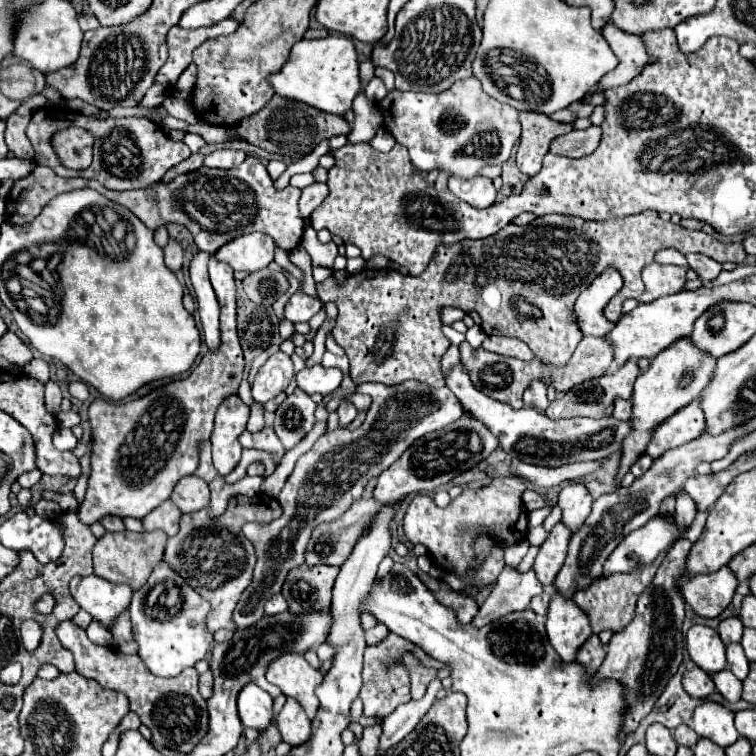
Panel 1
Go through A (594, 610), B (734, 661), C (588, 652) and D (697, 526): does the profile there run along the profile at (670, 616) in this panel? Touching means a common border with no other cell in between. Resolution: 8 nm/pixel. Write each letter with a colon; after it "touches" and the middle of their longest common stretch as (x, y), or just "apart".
A: touches (640, 594)
B: apart
C: touches (603, 660)
D: touches (687, 538)

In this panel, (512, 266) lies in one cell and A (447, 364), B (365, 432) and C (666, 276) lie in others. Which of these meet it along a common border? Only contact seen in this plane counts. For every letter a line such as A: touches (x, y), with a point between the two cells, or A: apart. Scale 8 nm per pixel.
A: touches (440, 361)
B: touches (402, 382)
C: touches (641, 278)

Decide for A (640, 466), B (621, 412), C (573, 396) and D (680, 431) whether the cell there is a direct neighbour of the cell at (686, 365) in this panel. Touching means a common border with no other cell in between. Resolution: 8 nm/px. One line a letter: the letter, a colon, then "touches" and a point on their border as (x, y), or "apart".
A: touches (635, 460)
B: touches (631, 407)
C: touches (633, 384)
D: touches (667, 419)

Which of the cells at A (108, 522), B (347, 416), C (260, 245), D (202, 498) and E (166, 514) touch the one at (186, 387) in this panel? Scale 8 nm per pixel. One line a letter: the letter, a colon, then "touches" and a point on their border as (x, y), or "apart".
A: touches (111, 515)
B: apart
C: touches (223, 262)
D: touches (178, 480)
E: touches (154, 508)

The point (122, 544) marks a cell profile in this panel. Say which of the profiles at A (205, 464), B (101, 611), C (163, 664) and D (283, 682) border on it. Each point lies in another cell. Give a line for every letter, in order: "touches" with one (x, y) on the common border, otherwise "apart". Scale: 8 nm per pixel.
A: apart
B: touches (114, 582)
C: touches (148, 577)
D: apart

